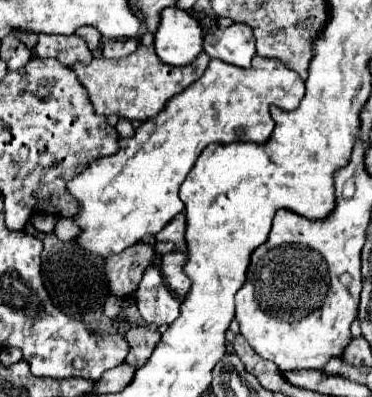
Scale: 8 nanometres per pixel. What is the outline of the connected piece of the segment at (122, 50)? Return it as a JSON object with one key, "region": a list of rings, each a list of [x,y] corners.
{"region":[[[129,39],[129,41],[107,41],[101,45],[101,51],[103,51],[103,57],[111,57],[111,59],[117,59],[117,57],[125,57],[129,53],[133,53],[137,49],[139,41],[137,39]]]}

